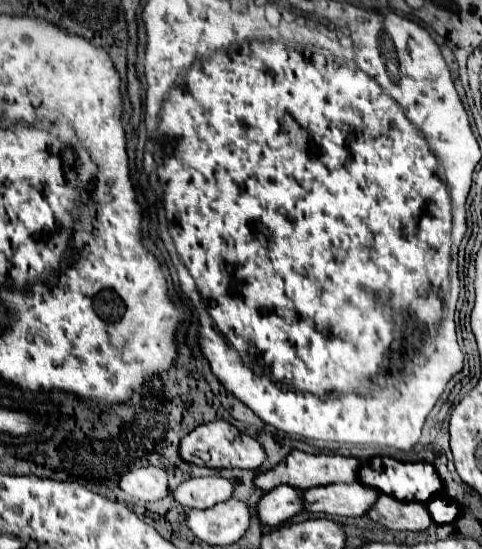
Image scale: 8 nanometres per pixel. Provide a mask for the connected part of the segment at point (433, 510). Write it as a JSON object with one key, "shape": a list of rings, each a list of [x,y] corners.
{"shape":[[[435,496],[427,504],[427,508],[429,508],[433,522],[437,524],[451,524],[453,520],[457,520],[457,516],[461,516],[461,506],[447,496]]]}

